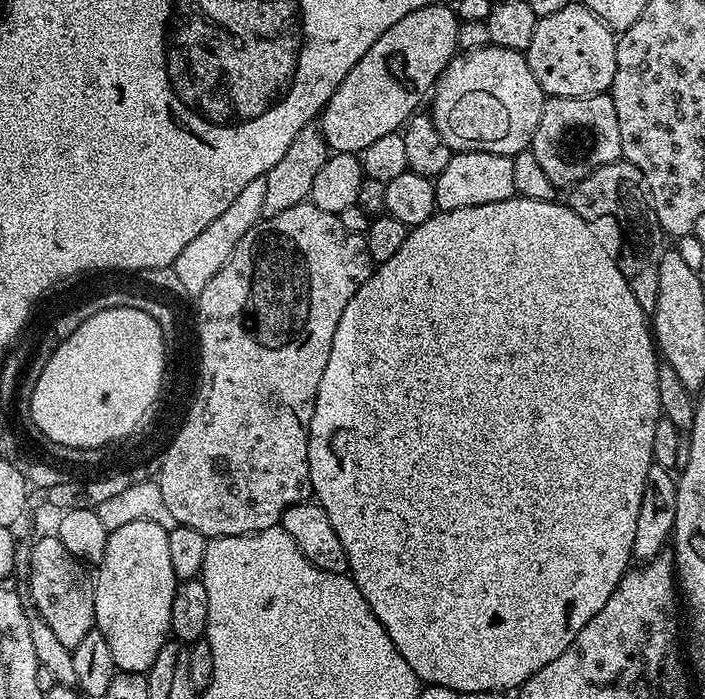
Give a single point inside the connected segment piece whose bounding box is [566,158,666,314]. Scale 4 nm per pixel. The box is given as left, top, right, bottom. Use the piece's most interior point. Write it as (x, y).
(616, 192)

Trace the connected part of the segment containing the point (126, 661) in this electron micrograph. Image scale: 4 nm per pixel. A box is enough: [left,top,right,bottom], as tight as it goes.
[94,518,178,674]

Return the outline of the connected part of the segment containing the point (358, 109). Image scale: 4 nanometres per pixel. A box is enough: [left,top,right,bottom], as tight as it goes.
[318,2,460,154]

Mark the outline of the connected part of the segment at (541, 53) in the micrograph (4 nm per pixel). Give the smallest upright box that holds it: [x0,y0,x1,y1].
[526,2,617,96]

